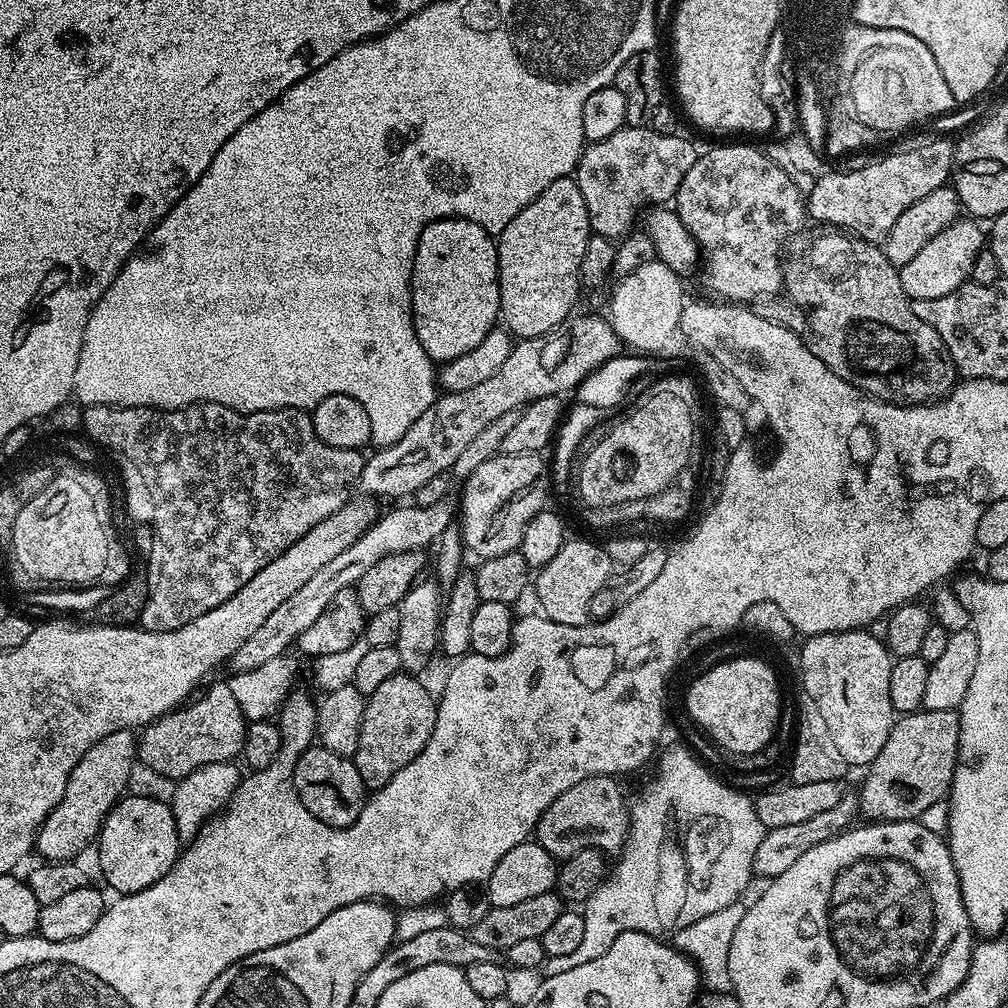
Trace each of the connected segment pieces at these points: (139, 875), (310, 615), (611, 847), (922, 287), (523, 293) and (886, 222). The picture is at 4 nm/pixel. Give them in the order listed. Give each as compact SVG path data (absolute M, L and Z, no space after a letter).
M125 795L117 800L100 825L100 872L116 894L141 892L162 878L180 857L182 841L171 803L152 796Z
M440 498L435 504L411 507L392 508L385 516L383 513L372 527L360 535L358 542L342 550L342 554L336 555L332 561L326 562L326 566L322 566L322 570L318 570L318 574L314 574L314 578L310 578L310 582L306 582L302 590L286 598L286 602L282 602L282 606L277 606L271 612L270 618L266 618L266 622L262 622L262 626L254 630L254 635L246 638L242 646L238 646L238 650L230 661L231 667L236 672L252 671L255 667L265 665L270 659L285 655L289 651L287 648L291 649L295 645L302 630L314 626L318 614L322 614L322 610L330 606L334 594L338 594L338 590L355 586L362 578L362 574L366 574L366 570L374 566L374 562L379 562L390 554L419 552L427 549L427 544L435 545L443 532L454 524L453 501L451 504L450 501Z
M595 776L586 778L566 794L558 794L554 802L550 802L536 823L535 839L544 848L551 849L555 840L563 836L581 836L585 845L599 848L605 854L619 853L628 839L628 821L630 819L630 800L624 797L624 788L621 781L614 776Z
M957 218L947 224L934 238L930 238L930 242L926 242L926 246L922 246L922 250L918 250L918 254L914 254L914 258L910 258L910 262L906 262L898 270L902 290L906 290L909 300L942 298L969 283L974 258L985 251L986 232L976 225L979 223L975 219L964 219Z
M572 176L558 178L558 182L550 182L542 194L538 194L523 210L506 226L506 230L498 233L496 257L500 267L500 315L503 327L513 337L529 340L535 336L554 330L563 320L573 315L572 307L582 293L580 283L580 267L582 254L586 254L586 242L593 235L590 218L586 210L586 198L582 198L582 190L576 185Z
M951 139L928 140L909 152L892 152L873 164L852 168L849 172L828 170L824 176L814 180L812 189L807 189L807 215L821 220L824 226L879 245L890 234L890 226L894 226L899 216L910 210L918 198L926 198L930 190L938 190L949 183L954 172L953 151Z

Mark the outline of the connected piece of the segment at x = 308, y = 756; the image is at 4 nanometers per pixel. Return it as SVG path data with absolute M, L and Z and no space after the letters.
M313 746L305 752L303 749L297 755L296 765L290 771L294 790L302 806L306 806L306 810L310 810L314 818L326 822L326 826L345 828L356 821L358 814L362 814L366 789L362 782L362 774L358 774L356 769L355 759L339 756L325 748Z

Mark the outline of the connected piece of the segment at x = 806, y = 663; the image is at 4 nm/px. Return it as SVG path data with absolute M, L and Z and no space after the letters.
M871 631L855 632L823 632L817 636L807 637L803 641L804 649L800 652L800 680L804 683L807 699L818 706L818 714L822 714L822 722L826 722L826 730L830 738L834 738L834 746L838 746L838 754L850 766L867 766L874 758L878 758L878 750L890 738L890 730L898 719L898 713L890 702L890 670L894 659L883 639L873 636Z

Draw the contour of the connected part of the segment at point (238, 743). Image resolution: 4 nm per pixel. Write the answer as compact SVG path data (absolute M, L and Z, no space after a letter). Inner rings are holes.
M220 682L206 688L191 702L159 716L139 733L138 760L141 765L145 764L150 771L171 782L179 782L183 776L202 766L227 765L243 753L248 724L230 686L227 682Z

